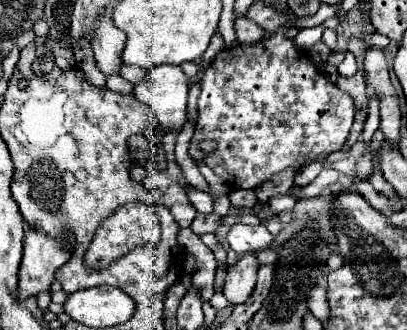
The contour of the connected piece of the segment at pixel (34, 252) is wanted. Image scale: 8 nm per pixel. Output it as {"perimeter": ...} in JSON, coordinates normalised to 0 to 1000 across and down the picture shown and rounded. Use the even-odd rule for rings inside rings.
{"perimeter":[[[66,694],[61,706],[61,755],[47,803],[47,864],[42,906],[61,912],[71,900],[91,900],[106,882],[125,882],[125,858],[135,845],[135,821],[145,803],[165,797],[165,755],[145,724],[130,724],[101,700]]]}

